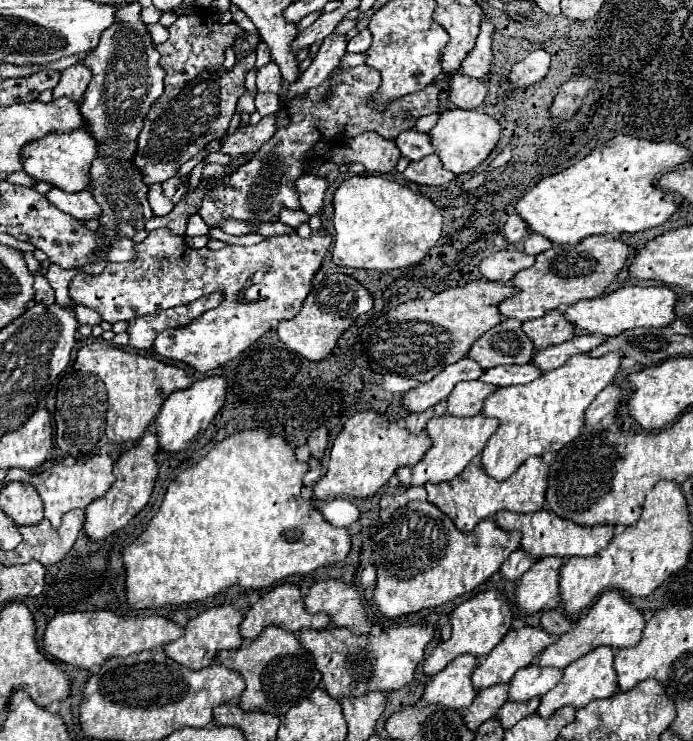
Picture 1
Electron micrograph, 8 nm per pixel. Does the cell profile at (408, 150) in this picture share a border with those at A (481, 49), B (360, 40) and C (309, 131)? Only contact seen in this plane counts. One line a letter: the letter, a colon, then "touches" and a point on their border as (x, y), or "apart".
A: apart
B: apart
C: touches (401, 132)

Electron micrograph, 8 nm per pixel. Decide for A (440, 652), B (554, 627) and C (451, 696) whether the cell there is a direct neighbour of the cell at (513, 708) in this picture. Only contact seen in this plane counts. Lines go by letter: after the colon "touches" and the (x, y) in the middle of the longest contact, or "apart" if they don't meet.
A: apart
B: apart
C: apart

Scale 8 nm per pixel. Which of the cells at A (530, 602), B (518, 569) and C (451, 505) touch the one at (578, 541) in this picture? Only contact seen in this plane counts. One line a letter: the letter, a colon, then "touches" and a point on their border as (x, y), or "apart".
A: touches (552, 556)
B: touches (529, 553)
C: touches (516, 512)

